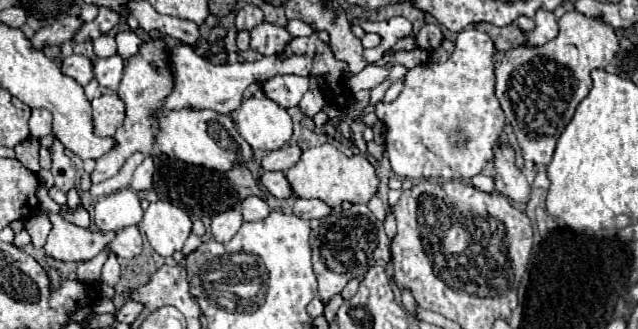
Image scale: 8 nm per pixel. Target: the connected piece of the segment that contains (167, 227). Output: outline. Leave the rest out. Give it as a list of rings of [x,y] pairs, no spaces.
[[[167,201],[151,203],[141,221],[141,229],[147,235],[149,245],[161,257],[171,257],[175,251],[183,249],[191,235],[191,225],[189,215]]]

